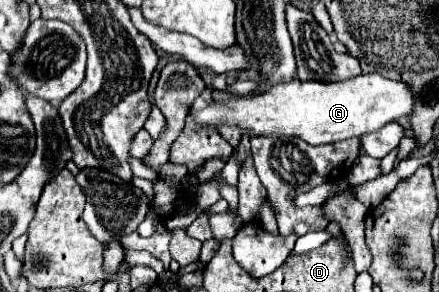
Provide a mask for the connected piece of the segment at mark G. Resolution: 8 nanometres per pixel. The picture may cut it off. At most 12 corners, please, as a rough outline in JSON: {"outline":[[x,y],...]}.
{"outline":[[381,74],[271,86],[189,110],[201,126],[361,138],[413,114]]}

